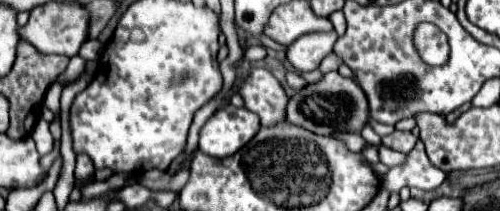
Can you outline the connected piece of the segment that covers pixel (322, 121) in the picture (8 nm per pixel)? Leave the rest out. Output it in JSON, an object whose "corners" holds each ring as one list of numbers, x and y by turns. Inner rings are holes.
{"corners":[[330,71,318,83,306,85,288,99,286,121,292,125,300,125,316,135,360,133,370,121,368,99,354,79,342,77,338,71]]}

